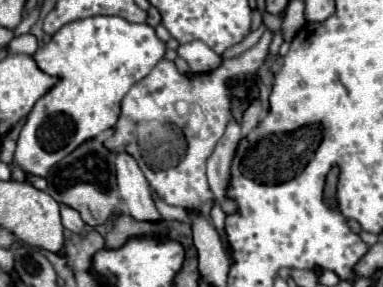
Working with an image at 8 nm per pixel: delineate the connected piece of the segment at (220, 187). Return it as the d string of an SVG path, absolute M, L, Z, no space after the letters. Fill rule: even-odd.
M231 120L225 128L223 138L219 140L219 144L215 146L213 154L207 160L207 180L209 186L215 194L215 198L221 202L223 212L231 214L235 210L235 204L225 196L225 188L229 182L229 166L231 166L231 158L235 154L237 142L241 138L241 126L237 120Z

